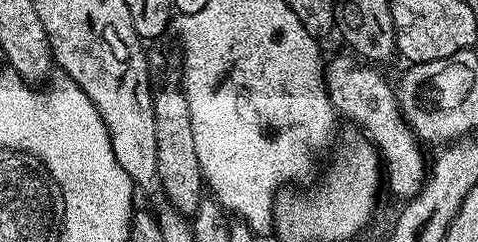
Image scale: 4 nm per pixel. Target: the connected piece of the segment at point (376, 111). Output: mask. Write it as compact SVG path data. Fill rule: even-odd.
M348 55L337 56L333 61L330 59L325 66L325 88L329 91L329 100L333 103L334 113L338 117L350 116L362 128L358 129L368 139L372 140L383 161L384 183L386 185L389 183L389 188L398 196L398 201L410 200L424 186L427 179L427 160L425 164L425 156L421 153L423 145L418 140L417 135L409 129L409 123L401 116L401 108L397 105L397 93L394 85L392 83L388 84L377 73L380 71L372 63L362 62L356 55Z

